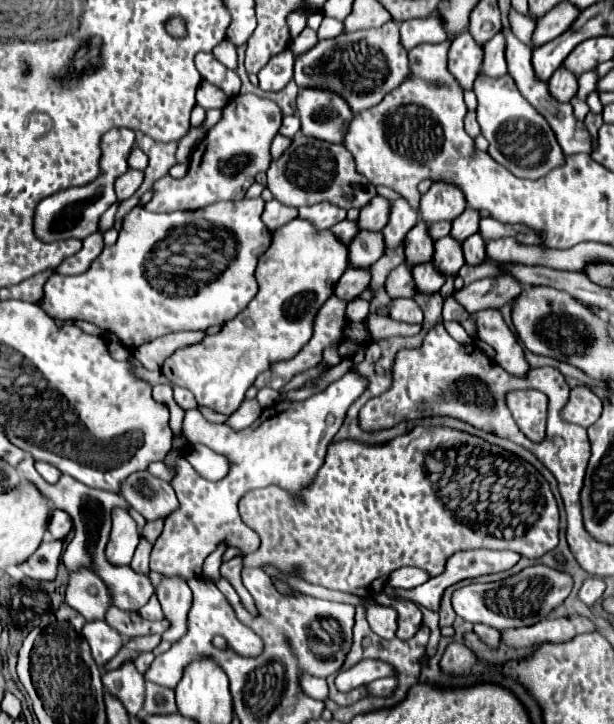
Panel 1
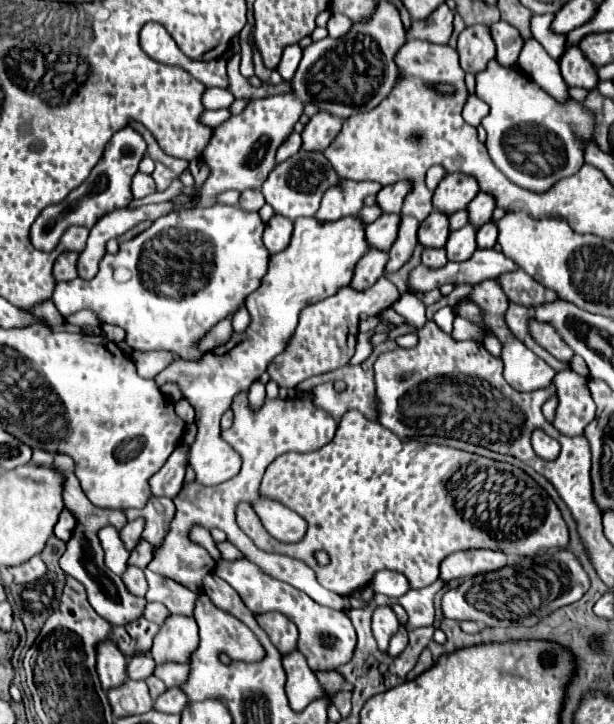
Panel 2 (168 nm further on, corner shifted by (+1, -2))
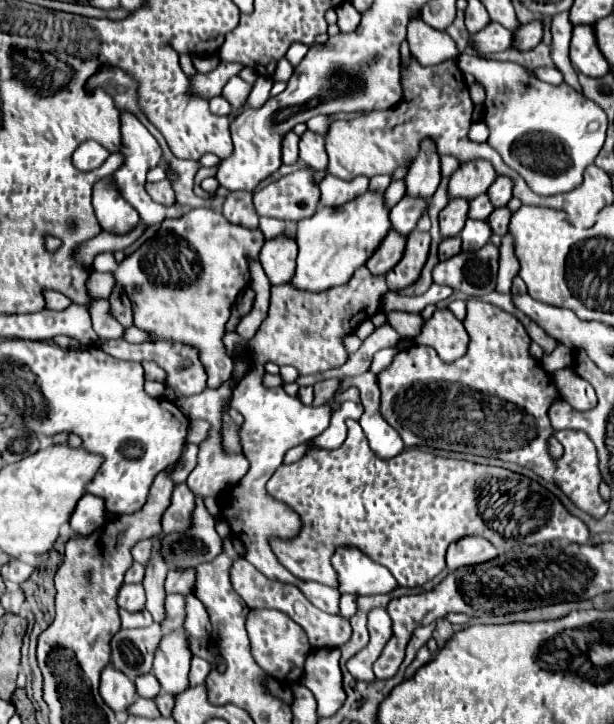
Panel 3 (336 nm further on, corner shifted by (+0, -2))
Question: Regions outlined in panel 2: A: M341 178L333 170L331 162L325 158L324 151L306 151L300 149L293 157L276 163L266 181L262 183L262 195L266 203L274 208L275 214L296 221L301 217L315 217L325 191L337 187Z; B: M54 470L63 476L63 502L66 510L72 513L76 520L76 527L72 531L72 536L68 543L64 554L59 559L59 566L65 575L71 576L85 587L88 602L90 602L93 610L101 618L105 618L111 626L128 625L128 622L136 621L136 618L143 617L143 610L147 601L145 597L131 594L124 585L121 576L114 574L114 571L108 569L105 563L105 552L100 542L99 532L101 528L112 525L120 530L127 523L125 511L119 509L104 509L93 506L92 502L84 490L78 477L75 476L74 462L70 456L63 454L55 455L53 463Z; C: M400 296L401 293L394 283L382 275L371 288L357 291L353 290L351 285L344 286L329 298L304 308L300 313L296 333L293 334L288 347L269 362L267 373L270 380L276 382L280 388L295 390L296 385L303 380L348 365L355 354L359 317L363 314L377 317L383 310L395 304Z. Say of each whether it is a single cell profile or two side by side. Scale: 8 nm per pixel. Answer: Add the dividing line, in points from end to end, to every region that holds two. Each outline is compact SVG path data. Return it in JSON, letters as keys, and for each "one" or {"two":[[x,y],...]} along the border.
{"A":"one","B":"one","C":"one"}

